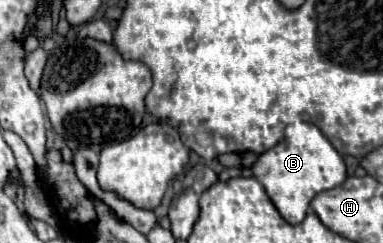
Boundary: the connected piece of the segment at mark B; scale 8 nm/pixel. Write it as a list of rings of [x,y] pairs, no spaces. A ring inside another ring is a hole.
[[[304,122],[290,124],[286,128],[286,138],[268,152],[260,154],[252,164],[252,172],[256,180],[262,182],[266,194],[288,224],[300,224],[304,220],[310,202],[318,192],[340,186],[346,180],[346,164],[342,156],[314,124]]]

